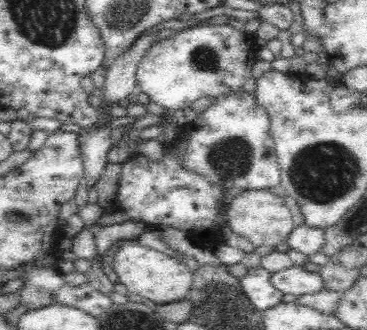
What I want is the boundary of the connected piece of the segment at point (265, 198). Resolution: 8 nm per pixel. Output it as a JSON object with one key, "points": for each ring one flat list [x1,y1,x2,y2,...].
{"points":[[242,190,240,195,232,198,227,206,227,224,236,234,244,236,250,244,256,246,278,246,287,240,294,230,294,220,284,199,270,190]]}

